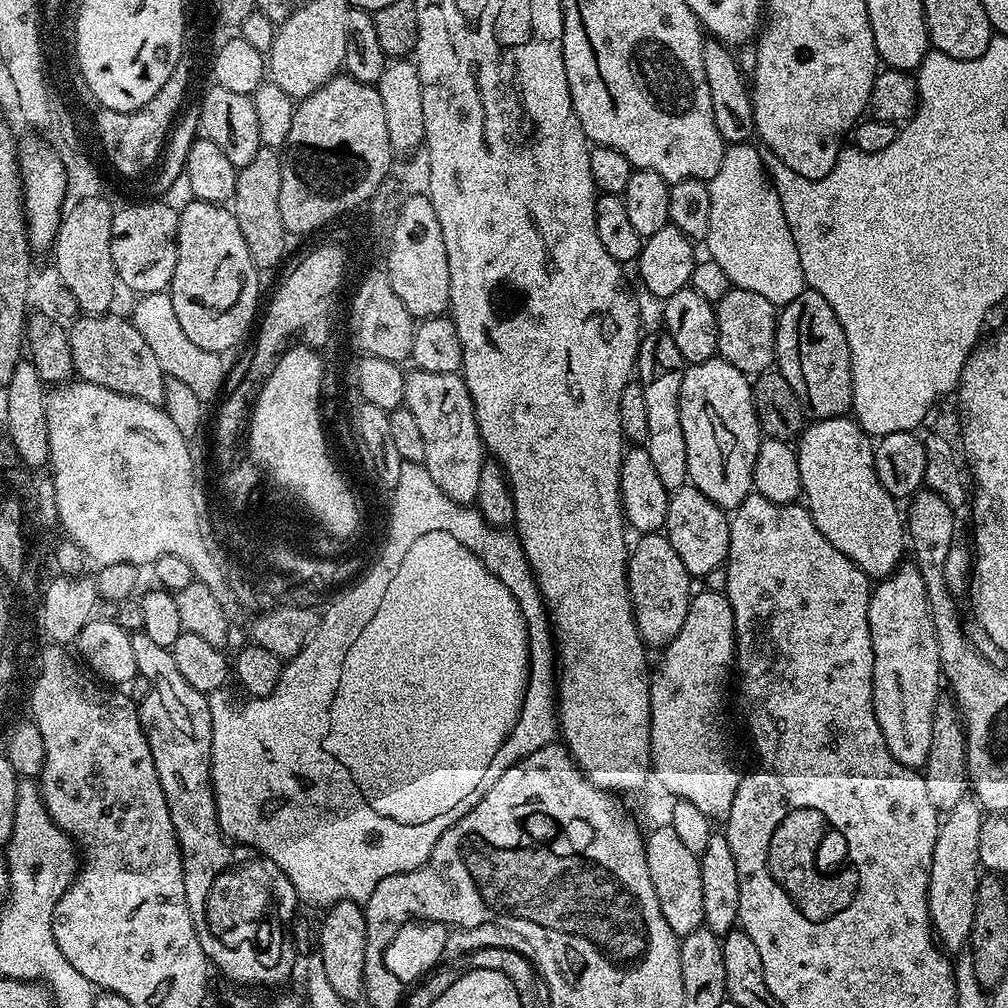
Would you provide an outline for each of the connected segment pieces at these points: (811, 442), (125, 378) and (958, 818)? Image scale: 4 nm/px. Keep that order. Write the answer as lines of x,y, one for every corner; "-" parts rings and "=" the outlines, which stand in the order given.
839,416
829,420
812,420
798,437
795,445
798,458
798,470
802,478
803,503
812,515
814,526
822,530
826,542
834,546
834,550
842,550
850,562
854,562
870,578
889,576
906,556
906,524
897,501
878,482
878,474
874,470
873,441
867,432
860,429
855,419
=
84,314
67,329
70,354
74,354
74,373
87,384
114,390
123,396
138,398
142,402
163,405
167,379
154,350
150,350
142,334
131,319
113,314
=
966,795
941,819
938,842
934,842
934,858
930,862
928,909
932,915
932,930
945,953
956,954
969,943
974,924
976,895
982,875
978,858
978,834
984,816
980,804

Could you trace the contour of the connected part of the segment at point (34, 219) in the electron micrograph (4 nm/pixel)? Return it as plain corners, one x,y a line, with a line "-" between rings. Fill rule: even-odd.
28,140
19,145
20,179
24,186
24,218
28,221
28,243
33,249
51,249
66,212
67,174
61,153
47,148
40,140

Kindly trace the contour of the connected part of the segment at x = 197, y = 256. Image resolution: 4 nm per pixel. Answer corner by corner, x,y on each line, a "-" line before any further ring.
189,199
185,208
179,209
178,230
176,231
176,265
170,285
174,312
183,333
195,345
204,350
227,354
244,335
253,327
258,316
260,304
261,269
252,261
246,238
238,230
236,215
231,207
223,204
211,204
205,200

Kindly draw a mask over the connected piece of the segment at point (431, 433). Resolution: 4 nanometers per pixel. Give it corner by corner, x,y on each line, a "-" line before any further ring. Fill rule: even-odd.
421,368
404,377
403,407
414,414
426,442
424,469
434,478
434,486
454,502
471,505
478,494
478,474
486,463
486,449
480,440
474,402
460,372
434,374

